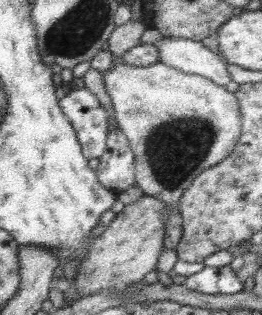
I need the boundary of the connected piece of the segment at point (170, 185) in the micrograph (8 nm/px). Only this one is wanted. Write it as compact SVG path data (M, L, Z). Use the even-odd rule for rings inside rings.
M116 60L113 63L113 66L111 66L109 70L106 70L103 75L103 79L104 84L106 85L108 96L110 96L113 104L115 121L117 122L119 129L122 130L122 132L127 136L130 148L135 156L135 184L143 190L143 194L153 196L154 198L161 200L165 206L167 206L167 213L165 216L165 221L163 222L163 224L165 224L165 237L163 241L166 249L172 249L176 253L175 248L180 242L183 233L181 225L182 219L179 211L179 200L181 199L182 193L186 190L186 188L188 188L188 186L190 186L190 183L203 170L214 166L214 164L218 164L218 162L222 162L222 160L224 160L224 158L226 158L226 156L228 156L228 154L234 150L234 147L236 146L236 143L241 135L241 112L238 99L234 96L234 93L230 92L226 87L218 86L202 75L182 72L182 70L172 68L170 65L162 62L151 64L147 67L140 67L132 66L131 64L122 63L121 61Z

